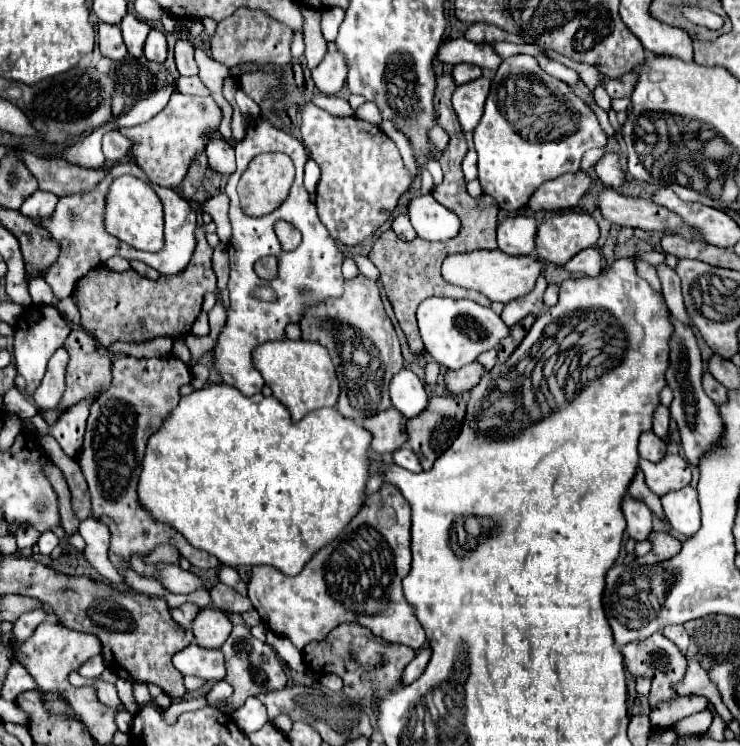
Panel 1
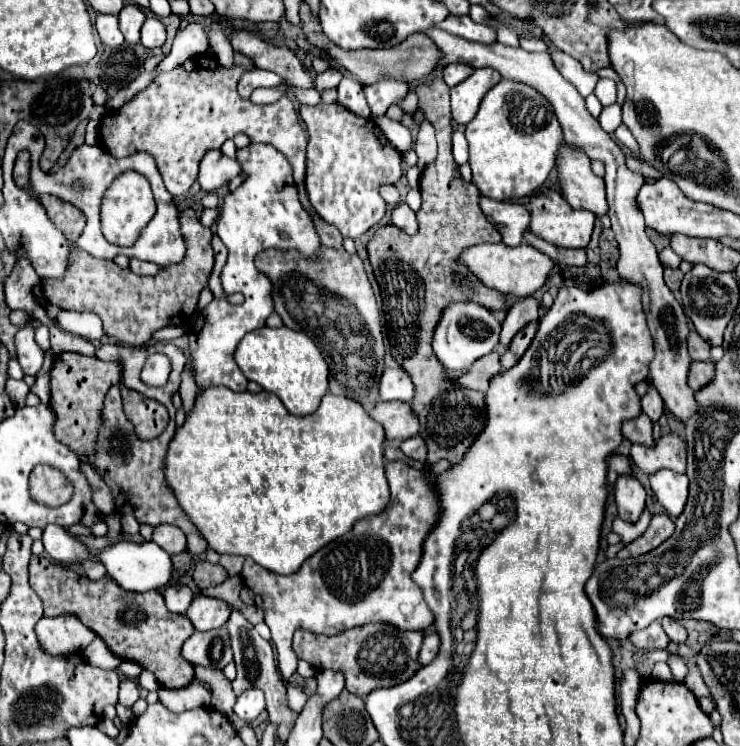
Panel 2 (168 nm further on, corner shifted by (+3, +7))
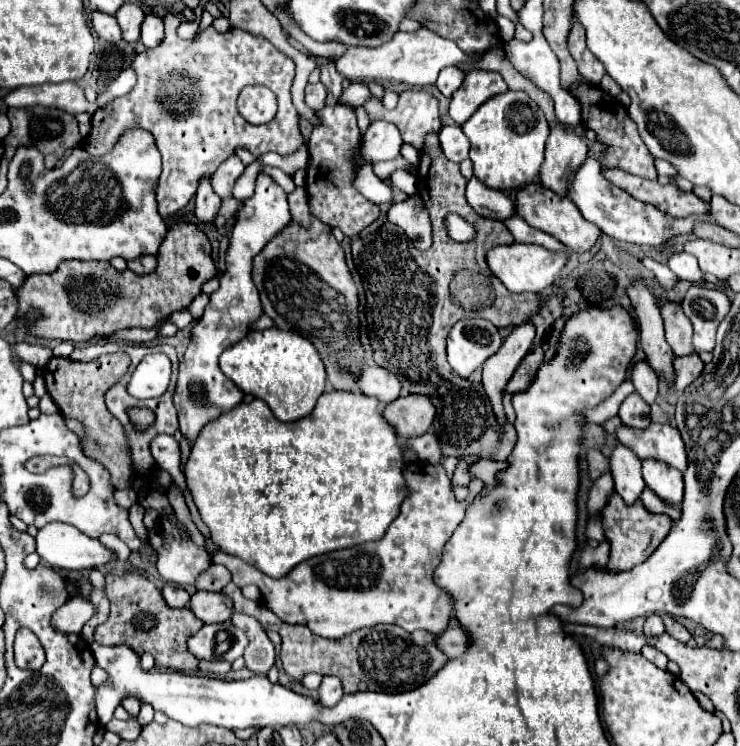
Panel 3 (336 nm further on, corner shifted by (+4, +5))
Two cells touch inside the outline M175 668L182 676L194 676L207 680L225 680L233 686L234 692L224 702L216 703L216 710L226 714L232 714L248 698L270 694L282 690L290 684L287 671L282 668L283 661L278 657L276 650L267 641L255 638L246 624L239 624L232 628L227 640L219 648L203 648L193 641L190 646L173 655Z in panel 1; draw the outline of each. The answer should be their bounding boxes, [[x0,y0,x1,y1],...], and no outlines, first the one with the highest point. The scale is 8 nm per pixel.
[[215,623,290,715],[172,641,226,681]]

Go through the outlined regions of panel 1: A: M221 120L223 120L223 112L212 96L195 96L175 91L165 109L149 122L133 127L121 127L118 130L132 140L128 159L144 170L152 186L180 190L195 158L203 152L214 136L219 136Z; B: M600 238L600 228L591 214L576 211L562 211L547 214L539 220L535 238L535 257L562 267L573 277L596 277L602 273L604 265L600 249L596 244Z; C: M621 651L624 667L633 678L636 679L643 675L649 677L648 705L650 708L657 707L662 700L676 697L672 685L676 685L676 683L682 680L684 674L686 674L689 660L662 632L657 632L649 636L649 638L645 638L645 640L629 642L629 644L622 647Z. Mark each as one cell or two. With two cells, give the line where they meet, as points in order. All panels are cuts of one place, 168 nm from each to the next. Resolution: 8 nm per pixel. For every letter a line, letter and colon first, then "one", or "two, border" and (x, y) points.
A: one
B: two, border (595, 247), (591, 246), (582, 249), (561, 266)
C: one

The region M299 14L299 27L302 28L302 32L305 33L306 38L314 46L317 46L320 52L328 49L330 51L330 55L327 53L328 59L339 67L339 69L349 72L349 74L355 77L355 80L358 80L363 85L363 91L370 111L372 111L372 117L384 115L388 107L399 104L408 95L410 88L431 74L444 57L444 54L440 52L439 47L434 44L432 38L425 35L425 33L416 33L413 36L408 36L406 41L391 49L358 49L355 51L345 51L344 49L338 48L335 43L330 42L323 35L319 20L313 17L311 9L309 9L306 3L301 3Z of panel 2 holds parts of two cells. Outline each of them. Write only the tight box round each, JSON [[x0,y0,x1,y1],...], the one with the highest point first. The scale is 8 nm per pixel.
[[299,3,444,87],[363,76,413,117]]

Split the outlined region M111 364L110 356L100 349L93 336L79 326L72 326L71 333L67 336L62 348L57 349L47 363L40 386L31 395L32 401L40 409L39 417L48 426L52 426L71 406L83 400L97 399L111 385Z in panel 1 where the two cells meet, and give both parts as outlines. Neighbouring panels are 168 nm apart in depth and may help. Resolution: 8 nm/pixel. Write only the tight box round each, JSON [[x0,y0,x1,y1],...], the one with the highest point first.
[[39,326,112,426],[31,347,69,410]]

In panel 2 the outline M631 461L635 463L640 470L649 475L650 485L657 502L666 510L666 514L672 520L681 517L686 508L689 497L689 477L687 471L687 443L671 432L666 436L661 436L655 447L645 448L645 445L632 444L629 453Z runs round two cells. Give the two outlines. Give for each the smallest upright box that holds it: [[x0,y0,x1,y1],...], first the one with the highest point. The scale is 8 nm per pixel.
[[629,432,687,476],[650,469,689,520]]

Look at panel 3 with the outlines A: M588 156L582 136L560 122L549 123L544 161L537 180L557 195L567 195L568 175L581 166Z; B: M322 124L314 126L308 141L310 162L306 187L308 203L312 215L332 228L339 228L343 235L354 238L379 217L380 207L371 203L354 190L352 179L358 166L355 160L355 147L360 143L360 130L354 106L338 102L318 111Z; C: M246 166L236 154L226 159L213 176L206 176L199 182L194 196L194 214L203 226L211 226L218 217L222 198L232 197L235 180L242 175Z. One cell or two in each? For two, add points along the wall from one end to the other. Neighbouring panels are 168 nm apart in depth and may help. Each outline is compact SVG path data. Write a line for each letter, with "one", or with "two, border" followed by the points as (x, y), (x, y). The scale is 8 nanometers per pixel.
A: one
B: one
C: two, border (210, 176), (210, 187), (216, 194), (222, 197)

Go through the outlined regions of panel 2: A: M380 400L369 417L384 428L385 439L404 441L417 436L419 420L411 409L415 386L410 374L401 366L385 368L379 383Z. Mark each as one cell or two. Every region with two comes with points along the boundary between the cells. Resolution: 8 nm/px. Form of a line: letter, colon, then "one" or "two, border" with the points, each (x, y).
A: two, border (380, 400), (400, 400), (410, 404)

